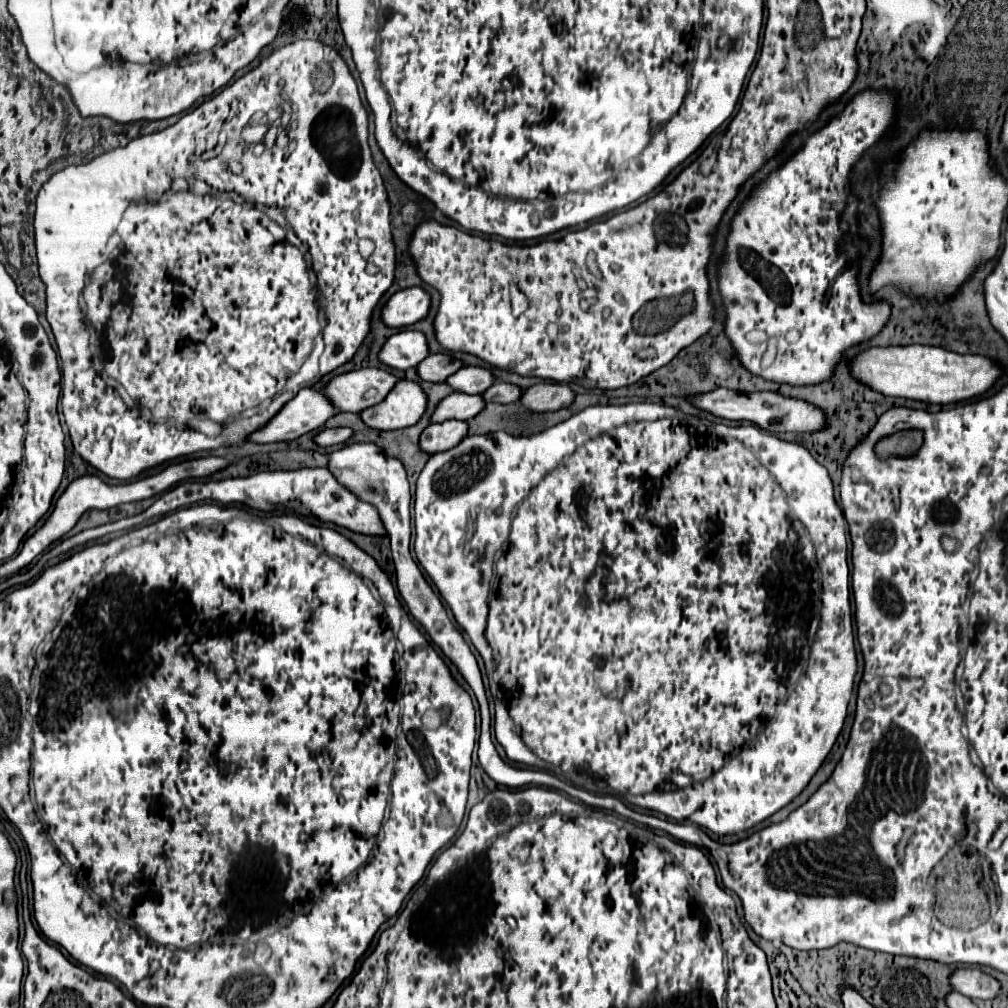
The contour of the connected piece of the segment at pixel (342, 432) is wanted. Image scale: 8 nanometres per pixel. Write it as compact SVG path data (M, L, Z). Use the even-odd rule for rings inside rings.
M331 428L331 430L321 430L315 436L315 442L319 446L335 446L335 444L343 444L353 436L351 428Z

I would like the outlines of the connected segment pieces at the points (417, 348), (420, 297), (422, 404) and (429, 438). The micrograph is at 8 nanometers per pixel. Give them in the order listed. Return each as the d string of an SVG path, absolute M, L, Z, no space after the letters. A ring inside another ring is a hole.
M405 330L393 334L379 352L379 360L395 370L415 368L429 356L429 344L423 332Z
M419 286L399 290L389 298L383 308L383 322L393 328L411 326L423 318L427 318L431 308L431 296Z
M401 380L383 402L361 412L367 426L377 430L399 430L413 426L427 410L427 394L419 382Z
M447 420L441 424L431 424L421 434L421 448L429 454L445 452L447 448L457 446L467 436L467 422L463 420Z

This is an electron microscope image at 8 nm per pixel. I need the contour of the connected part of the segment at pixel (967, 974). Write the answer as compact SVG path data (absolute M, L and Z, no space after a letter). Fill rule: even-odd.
M979 968L955 970L951 976L951 984L957 992L961 992L971 1000L975 998L991 1000L991 998L997 998L1001 992L1001 984L993 976L981 972Z

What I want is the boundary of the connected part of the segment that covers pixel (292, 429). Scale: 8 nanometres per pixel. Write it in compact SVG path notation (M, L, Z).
M313 388L301 390L293 400L289 400L283 410L263 428L249 436L253 442L279 442L279 440L297 440L299 436L321 430L329 418L333 418L339 410L331 404L331 400Z

